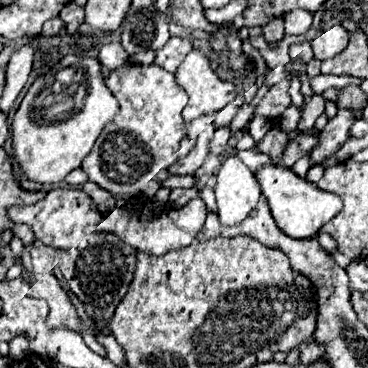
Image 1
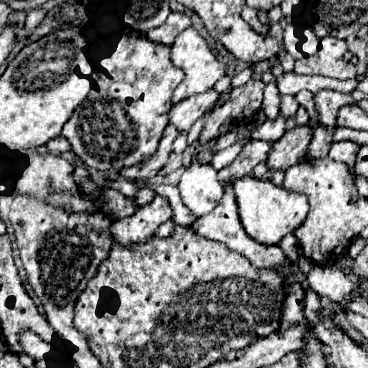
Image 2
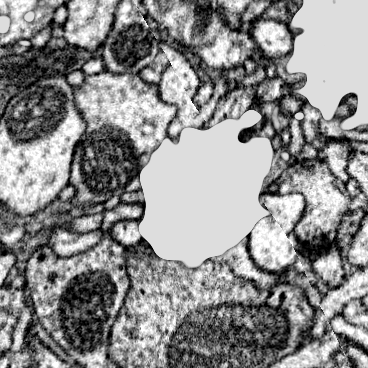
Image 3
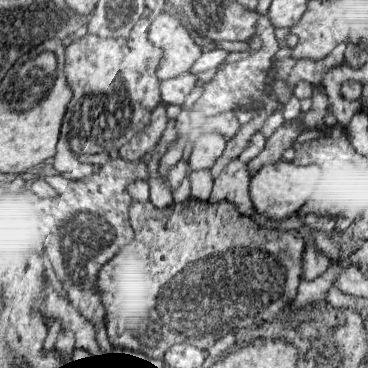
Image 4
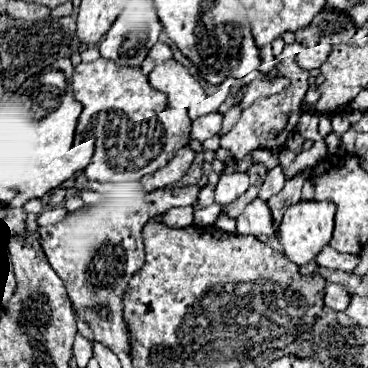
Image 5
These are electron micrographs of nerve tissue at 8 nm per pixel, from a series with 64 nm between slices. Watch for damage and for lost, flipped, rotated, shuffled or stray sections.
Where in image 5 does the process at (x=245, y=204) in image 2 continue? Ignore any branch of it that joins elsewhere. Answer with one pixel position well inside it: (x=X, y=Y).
(x=306, y=229)

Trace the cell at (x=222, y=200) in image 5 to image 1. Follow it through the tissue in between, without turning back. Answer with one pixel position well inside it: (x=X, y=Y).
(x=238, y=193)

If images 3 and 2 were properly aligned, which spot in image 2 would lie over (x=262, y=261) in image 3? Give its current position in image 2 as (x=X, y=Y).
(x=255, y=238)

